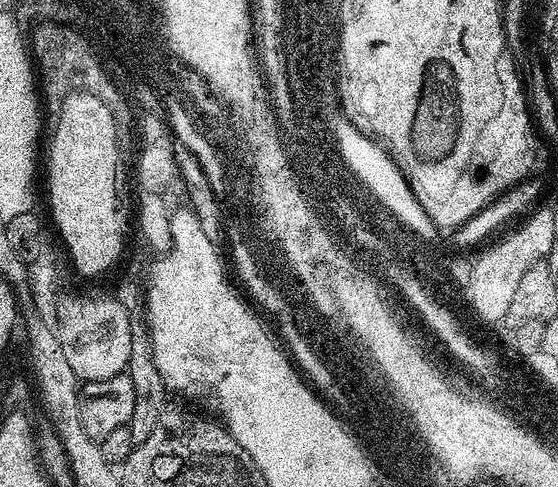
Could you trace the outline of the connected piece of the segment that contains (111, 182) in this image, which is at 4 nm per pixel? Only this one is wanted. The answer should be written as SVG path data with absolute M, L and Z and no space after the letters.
M68 100L65 103L65 116L61 116L61 125L53 128L53 141L49 144L49 204L53 207L53 220L57 223L57 232L61 235L61 240L65 243L65 248L69 251L69 256L73 259L73 264L77 267L77 272L81 276L101 276L117 259L121 256L121 251L125 248L125 212L121 209L121 156L123 149L117 144L117 127L115 118L110 118L109 112L97 104L97 100Z

